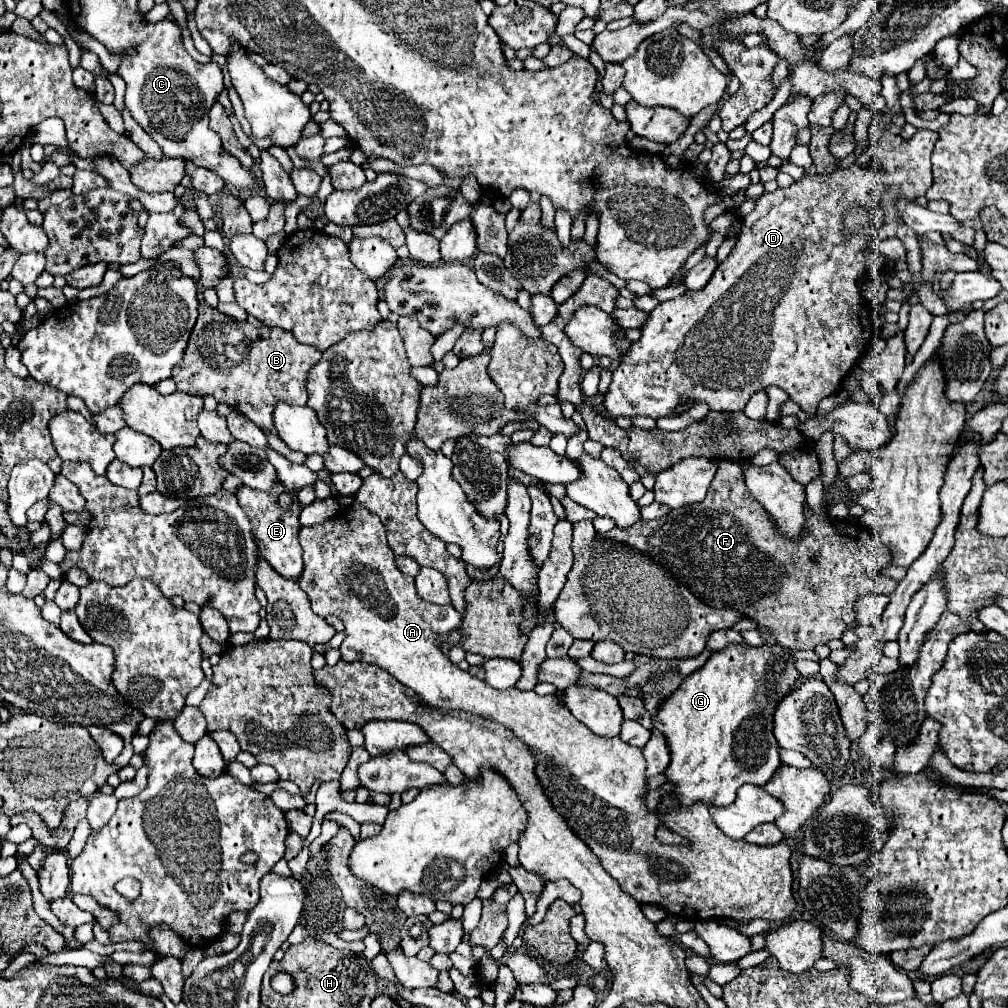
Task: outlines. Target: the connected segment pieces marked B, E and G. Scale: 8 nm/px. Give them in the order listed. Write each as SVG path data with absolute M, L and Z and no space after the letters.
M200 301L198 311L200 311L200 315L190 333L188 345L184 349L184 357L172 369L172 381L176 383L176 391L200 395L200 397L212 395L218 403L230 405L234 411L246 415L266 435L276 435L278 431L272 421L274 409L278 407L278 403L288 403L288 405L306 405L308 403L306 377L308 377L308 371L322 359L322 353L316 347L304 347L302 343L298 343L290 331L270 329L270 327L256 329L248 321L236 321L236 319L220 313L216 307L208 305L206 301Z
M282 485L276 487L276 495L272 495L272 499L268 499L268 495L260 495L260 491L252 491L250 487L240 487L236 491L236 497L240 501L240 507L244 509L244 513L248 515L250 523L252 523L252 535L256 539L258 551L262 555L262 559L266 559L272 569L282 575L284 579L292 579L298 581L302 577L304 571L304 561L302 561L302 547L298 543L298 531L300 531L300 523L298 523L298 515L300 515L300 505L298 501L292 497L292 503L286 507L278 505L278 495L282 493Z
M746 645L746 647L722 649L722 651L718 651L718 653L712 653L712 657L708 659L708 663L706 663L702 669L698 669L696 673L688 675L688 677L682 681L682 685L680 685L668 699L664 699L664 703L658 707L656 715L652 717L652 725L654 725L654 729L658 729L658 731L666 737L666 741L668 741L670 765L668 765L668 769L664 771L664 775L666 775L666 781L672 785L672 791L670 791L670 793L674 793L676 803L678 803L680 807L690 807L690 805L694 805L694 803L712 803L714 807L728 807L728 805L734 801L738 787L742 787L744 783L764 785L764 783L772 777L774 769L780 765L778 743L776 743L776 739L774 739L774 735L772 735L772 707L776 707L776 703L778 703L792 687L796 687L796 685L798 685L798 679L800 679L800 673L794 669L790 657L792 657L792 651L788 651L788 649L780 647L780 645L776 645L776 647L750 647L750 645Z

